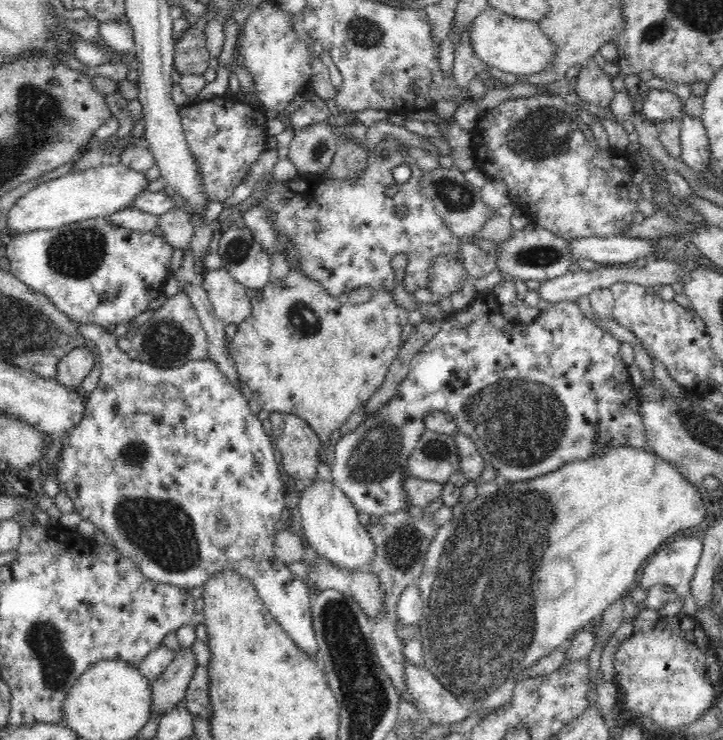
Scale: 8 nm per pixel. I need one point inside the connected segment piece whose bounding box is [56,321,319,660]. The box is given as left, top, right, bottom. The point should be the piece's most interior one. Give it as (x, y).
(171, 465)

